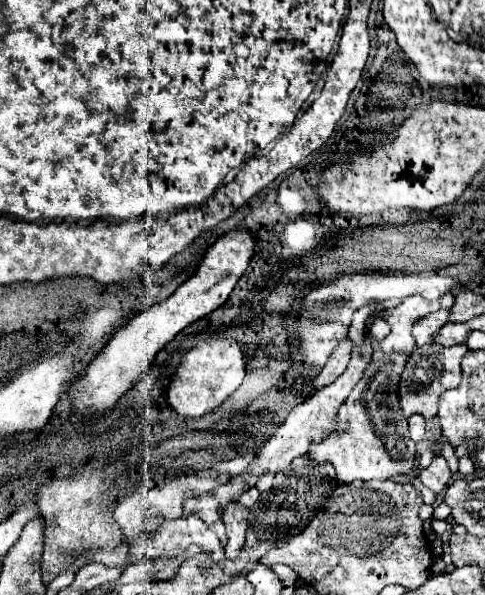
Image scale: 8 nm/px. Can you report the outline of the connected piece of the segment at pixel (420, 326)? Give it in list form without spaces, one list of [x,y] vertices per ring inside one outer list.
[[[448,310],[434,312],[434,314],[430,314],[428,318],[416,322],[414,328],[412,328],[412,334],[414,334],[414,338],[416,338],[416,346],[424,346],[424,344],[434,342],[434,334],[436,334],[438,328],[442,328],[446,322],[450,322]]]

